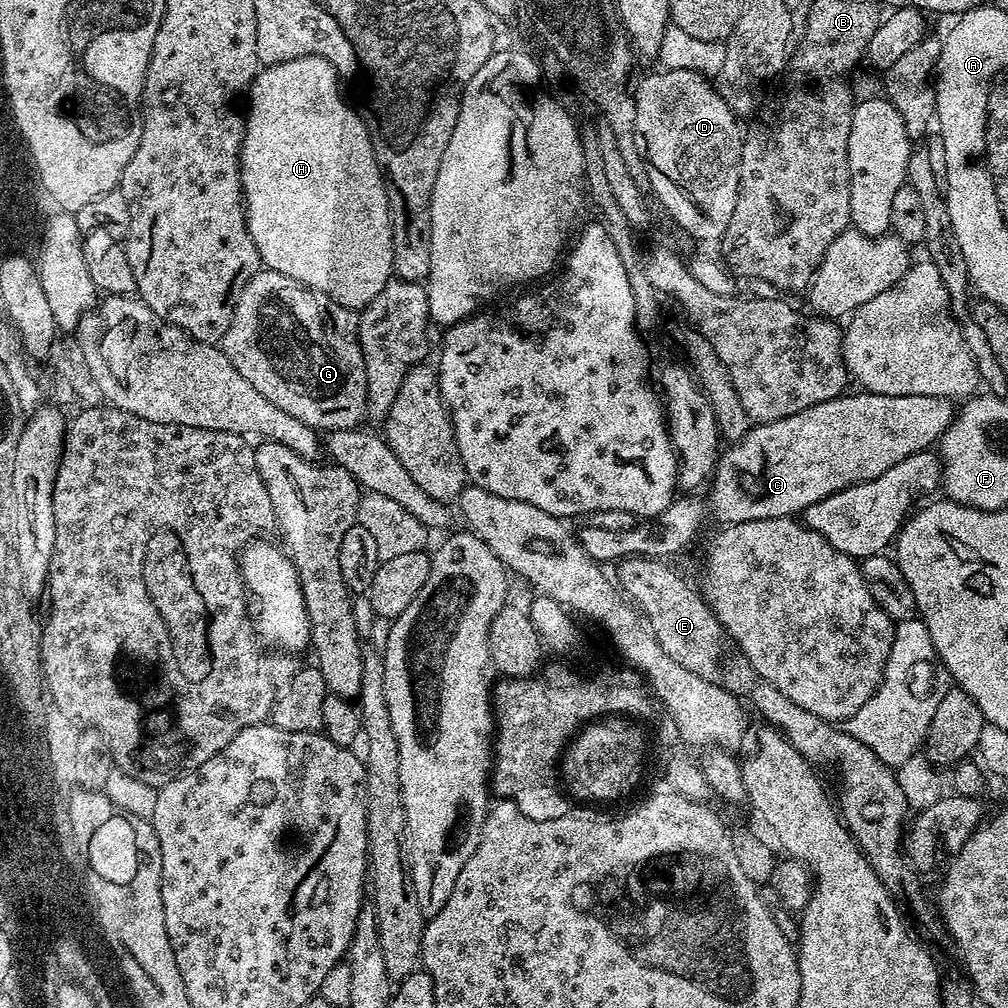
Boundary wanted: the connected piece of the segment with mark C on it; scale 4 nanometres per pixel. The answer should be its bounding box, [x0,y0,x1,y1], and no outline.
[710,390,958,525]

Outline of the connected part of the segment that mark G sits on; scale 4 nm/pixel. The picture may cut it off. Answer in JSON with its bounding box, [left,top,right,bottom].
[222,270,368,433]

